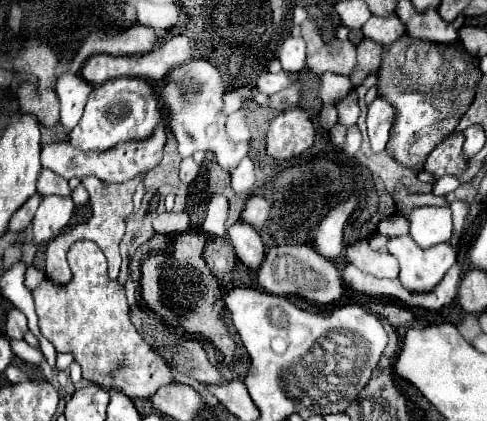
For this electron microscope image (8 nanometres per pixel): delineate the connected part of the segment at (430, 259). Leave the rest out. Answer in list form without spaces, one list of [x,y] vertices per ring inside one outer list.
[[[409,235],[391,237],[387,249],[399,259],[401,283],[417,293],[431,291],[457,259],[451,243],[437,243],[421,249]]]

